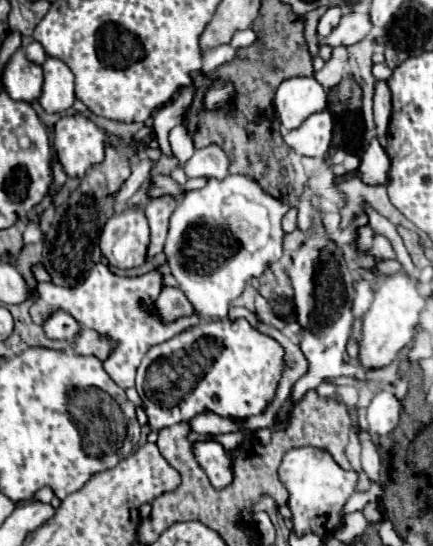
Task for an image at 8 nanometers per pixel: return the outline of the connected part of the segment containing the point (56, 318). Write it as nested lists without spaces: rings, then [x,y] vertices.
[[[56,311],[44,323],[44,331],[50,339],[74,339],[78,333],[78,323],[64,311]]]

